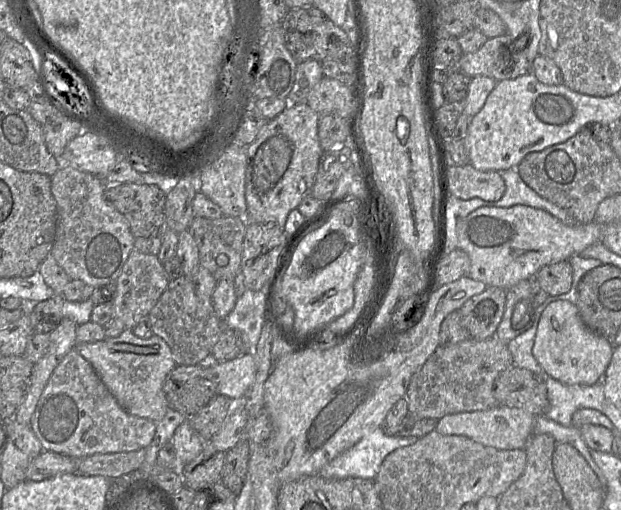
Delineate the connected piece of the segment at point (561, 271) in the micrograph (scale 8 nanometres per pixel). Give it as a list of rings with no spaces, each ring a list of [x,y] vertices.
[[[560,261],[542,267],[536,274],[535,280],[549,296],[557,296],[569,292],[573,282],[570,261]]]

